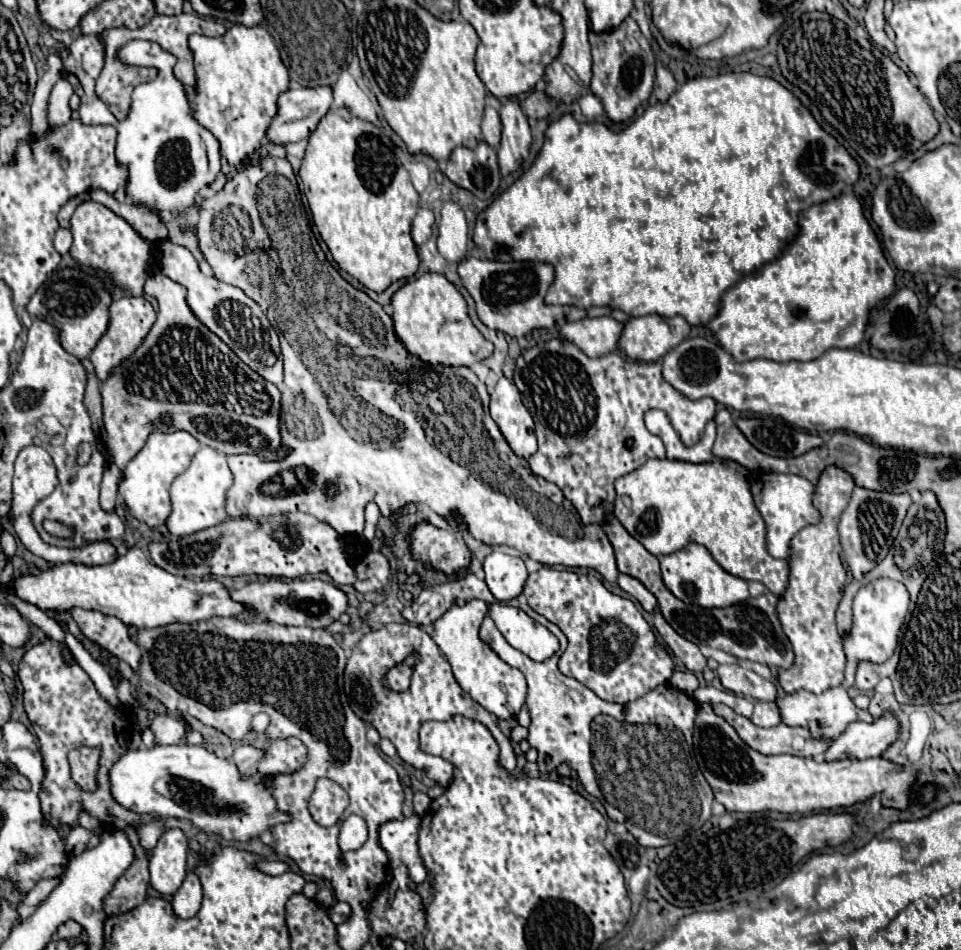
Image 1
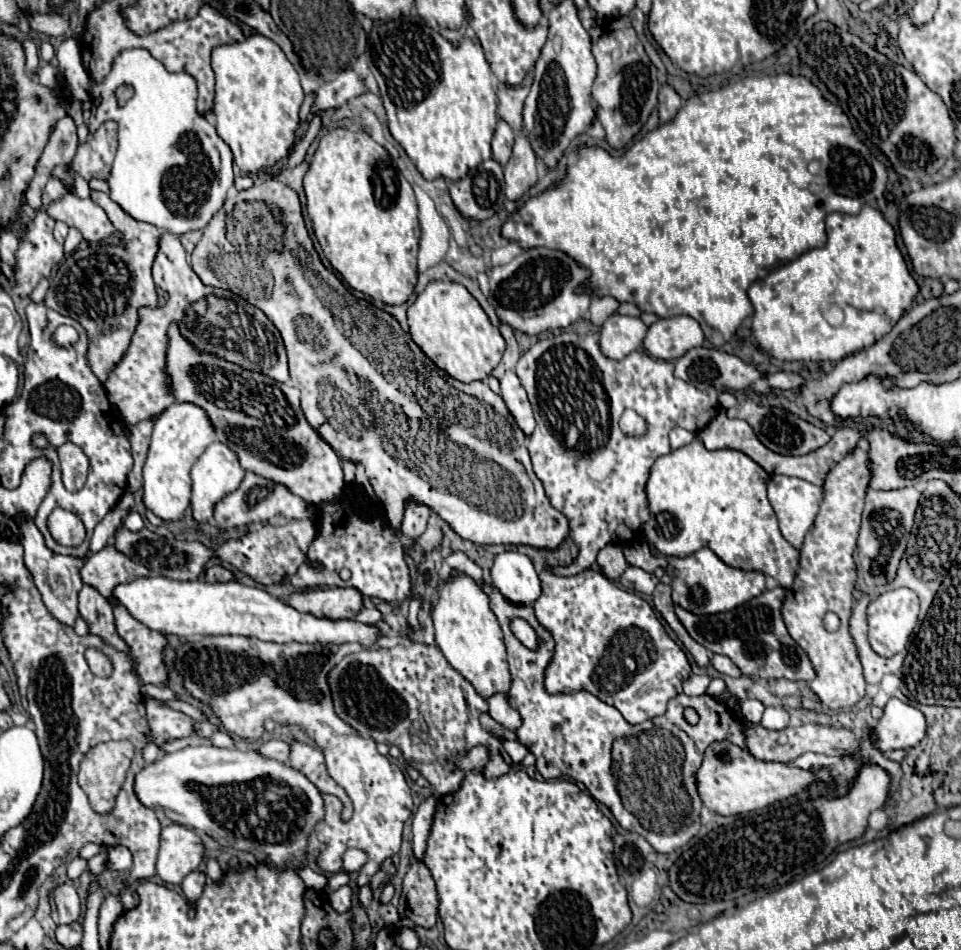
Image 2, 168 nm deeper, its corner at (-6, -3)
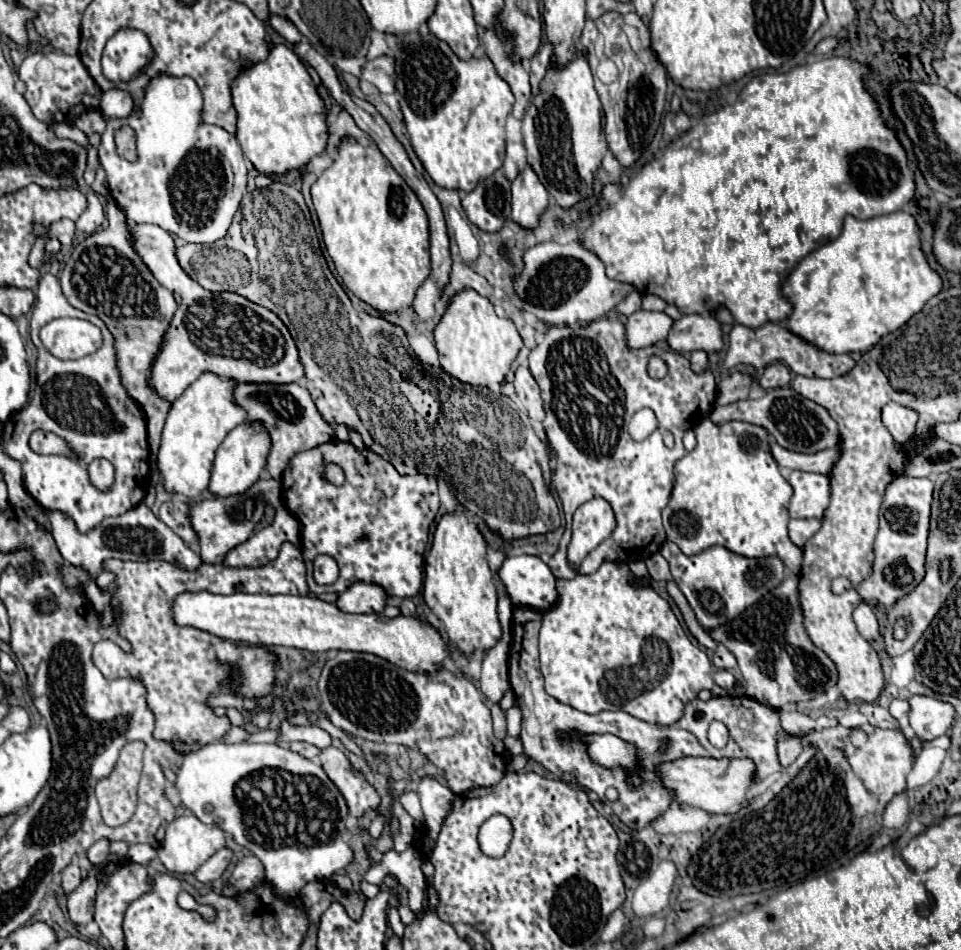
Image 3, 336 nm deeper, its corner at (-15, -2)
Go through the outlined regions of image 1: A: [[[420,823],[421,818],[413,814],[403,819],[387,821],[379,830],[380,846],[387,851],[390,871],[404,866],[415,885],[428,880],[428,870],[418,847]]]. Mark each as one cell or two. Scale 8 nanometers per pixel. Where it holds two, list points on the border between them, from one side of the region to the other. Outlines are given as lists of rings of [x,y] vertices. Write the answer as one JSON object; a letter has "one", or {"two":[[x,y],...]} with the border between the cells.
{"A":"one"}

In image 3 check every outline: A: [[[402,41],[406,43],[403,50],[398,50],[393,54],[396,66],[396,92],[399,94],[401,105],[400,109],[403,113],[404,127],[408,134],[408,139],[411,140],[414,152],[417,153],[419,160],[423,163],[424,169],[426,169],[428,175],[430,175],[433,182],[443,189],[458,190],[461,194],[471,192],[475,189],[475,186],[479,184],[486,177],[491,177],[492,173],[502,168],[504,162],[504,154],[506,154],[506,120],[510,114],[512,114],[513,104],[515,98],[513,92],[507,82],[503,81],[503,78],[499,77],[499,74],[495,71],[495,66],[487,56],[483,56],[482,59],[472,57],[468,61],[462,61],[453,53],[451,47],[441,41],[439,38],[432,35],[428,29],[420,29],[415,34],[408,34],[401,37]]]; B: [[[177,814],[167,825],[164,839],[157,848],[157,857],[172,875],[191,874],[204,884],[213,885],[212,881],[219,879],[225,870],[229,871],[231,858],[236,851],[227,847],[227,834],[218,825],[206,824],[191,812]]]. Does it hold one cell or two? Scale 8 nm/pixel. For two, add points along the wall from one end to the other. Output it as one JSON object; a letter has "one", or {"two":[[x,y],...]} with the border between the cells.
{"A":"one","B":{"two":[[226,845],[223,845],[213,853],[194,873]]}}

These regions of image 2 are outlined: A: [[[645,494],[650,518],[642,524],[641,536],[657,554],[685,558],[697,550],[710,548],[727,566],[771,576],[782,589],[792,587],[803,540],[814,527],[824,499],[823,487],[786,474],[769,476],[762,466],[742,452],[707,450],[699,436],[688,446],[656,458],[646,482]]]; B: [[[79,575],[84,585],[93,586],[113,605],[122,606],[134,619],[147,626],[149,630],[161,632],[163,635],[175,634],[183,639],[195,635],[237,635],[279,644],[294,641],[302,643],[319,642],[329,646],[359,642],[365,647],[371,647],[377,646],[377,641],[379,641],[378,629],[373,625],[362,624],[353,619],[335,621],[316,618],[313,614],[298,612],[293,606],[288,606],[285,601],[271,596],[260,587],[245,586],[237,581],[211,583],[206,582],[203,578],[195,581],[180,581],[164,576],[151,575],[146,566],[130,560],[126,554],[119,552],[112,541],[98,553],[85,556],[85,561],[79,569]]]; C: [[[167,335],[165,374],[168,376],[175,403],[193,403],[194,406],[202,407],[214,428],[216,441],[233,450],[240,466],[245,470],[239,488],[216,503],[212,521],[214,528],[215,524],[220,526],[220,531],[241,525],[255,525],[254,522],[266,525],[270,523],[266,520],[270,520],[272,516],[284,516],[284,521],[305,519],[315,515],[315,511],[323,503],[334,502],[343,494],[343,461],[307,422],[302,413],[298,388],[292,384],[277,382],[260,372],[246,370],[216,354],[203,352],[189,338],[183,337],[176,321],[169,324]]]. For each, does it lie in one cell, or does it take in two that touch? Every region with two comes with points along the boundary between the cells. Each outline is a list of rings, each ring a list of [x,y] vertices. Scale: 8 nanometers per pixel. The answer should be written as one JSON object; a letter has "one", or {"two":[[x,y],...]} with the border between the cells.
{"A":{"two":[[769,476],[765,483],[765,495],[775,514],[779,532],[791,545],[799,550]]},"B":{"two":[[149,574],[118,583],[112,589],[109,598]]},"C":{"two":[[245,471],[254,471],[260,476],[284,485],[291,492],[301,496],[315,510]]}}

